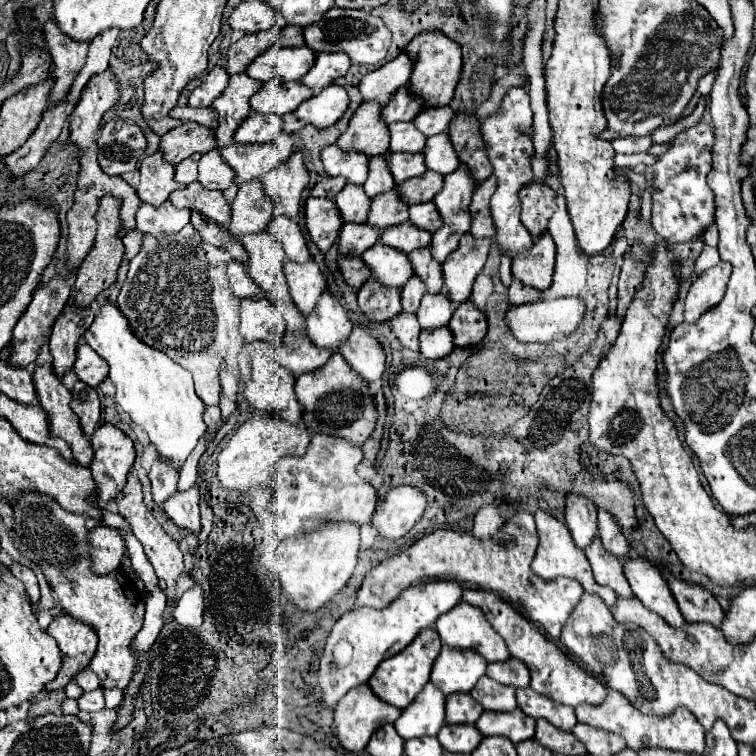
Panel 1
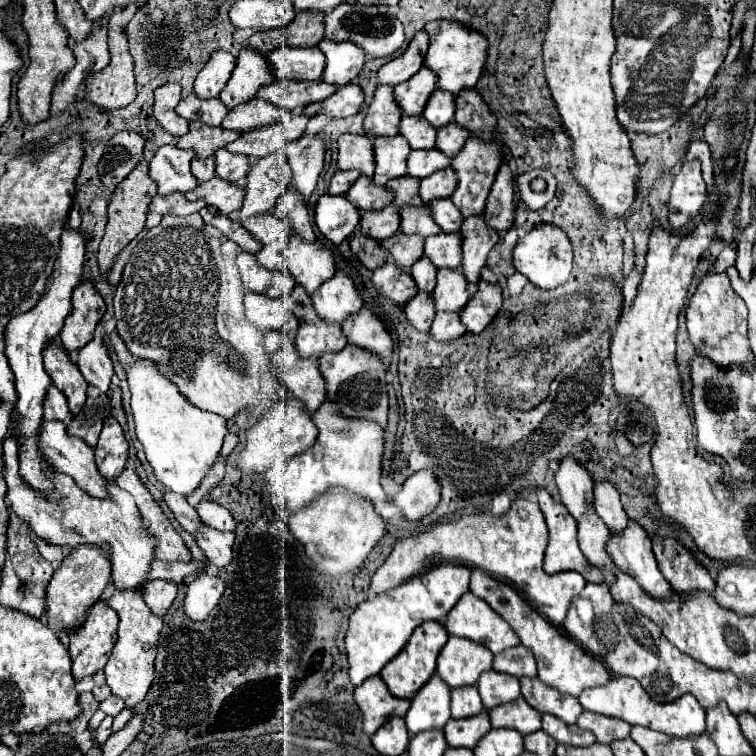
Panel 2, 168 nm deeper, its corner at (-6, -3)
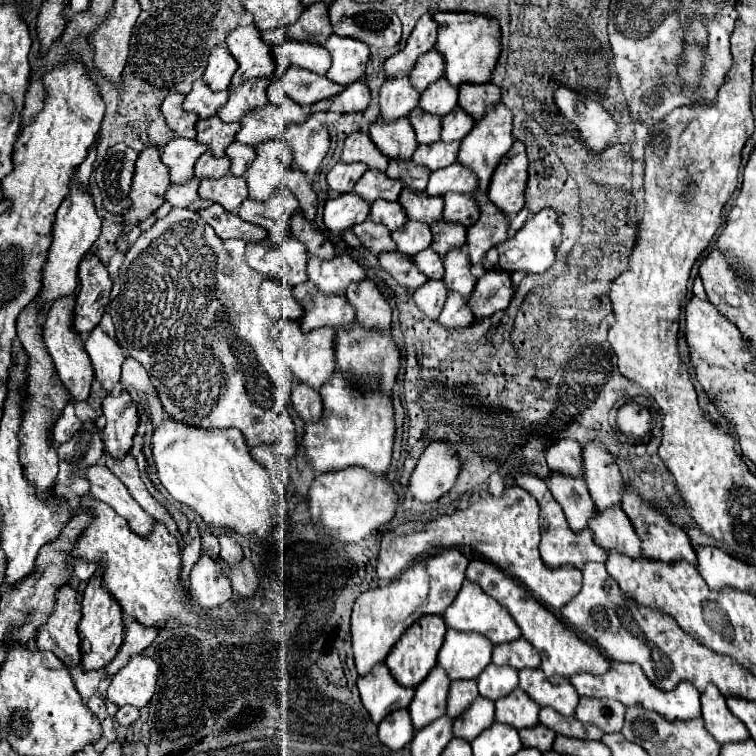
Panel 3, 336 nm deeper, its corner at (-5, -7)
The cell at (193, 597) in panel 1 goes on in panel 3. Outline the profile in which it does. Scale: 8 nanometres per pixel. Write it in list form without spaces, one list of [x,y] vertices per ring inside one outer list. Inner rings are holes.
[[[201,555],[201,559],[195,563],[191,571],[189,593],[191,593],[191,601],[207,611],[227,603],[233,597],[229,579],[223,575],[217,563],[207,555]]]

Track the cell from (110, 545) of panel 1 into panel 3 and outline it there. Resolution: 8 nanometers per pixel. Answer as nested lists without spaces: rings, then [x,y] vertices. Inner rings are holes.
[[[61,587],[61,591],[57,591],[57,603],[53,607],[53,615],[49,615],[45,627],[41,627],[41,631],[37,631],[37,649],[55,653],[67,667],[77,665],[81,661],[81,641],[79,641],[79,633],[77,633],[79,621],[81,621],[81,605],[77,601],[77,589]]]

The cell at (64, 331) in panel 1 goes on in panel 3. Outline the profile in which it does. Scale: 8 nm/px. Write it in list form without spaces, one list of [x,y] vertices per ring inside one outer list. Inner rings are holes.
[[[87,255],[79,265],[79,293],[73,309],[73,329],[77,333],[89,333],[99,325],[113,283],[107,277],[107,269],[95,255]]]

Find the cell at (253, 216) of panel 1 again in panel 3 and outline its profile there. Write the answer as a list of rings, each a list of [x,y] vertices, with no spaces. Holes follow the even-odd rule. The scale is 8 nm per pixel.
[[[271,139],[255,147],[255,163],[247,169],[245,179],[249,187],[249,197],[257,201],[269,199],[273,191],[283,185],[285,173],[291,167],[291,151],[285,139]]]

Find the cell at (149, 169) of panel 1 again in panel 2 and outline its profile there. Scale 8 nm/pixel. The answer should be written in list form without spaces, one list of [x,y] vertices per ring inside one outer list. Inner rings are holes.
[[[174,143],[162,145],[154,159],[150,161],[150,177],[158,185],[160,195],[168,195],[174,191],[190,191],[196,187],[196,179],[190,173],[190,161],[194,159],[192,149],[178,149]]]

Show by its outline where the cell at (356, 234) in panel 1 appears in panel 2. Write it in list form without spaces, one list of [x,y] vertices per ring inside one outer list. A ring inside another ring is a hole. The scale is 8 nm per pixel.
[[[388,205],[382,211],[366,211],[360,219],[360,231],[364,235],[376,237],[378,241],[388,239],[400,229],[400,213],[396,205]]]

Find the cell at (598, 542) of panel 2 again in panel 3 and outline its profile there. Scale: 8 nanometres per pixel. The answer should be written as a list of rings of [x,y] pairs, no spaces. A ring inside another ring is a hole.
[[[551,473],[547,485],[553,497],[557,499],[557,503],[563,507],[569,527],[573,531],[583,531],[589,525],[589,519],[597,515],[595,503],[589,497],[585,481]]]

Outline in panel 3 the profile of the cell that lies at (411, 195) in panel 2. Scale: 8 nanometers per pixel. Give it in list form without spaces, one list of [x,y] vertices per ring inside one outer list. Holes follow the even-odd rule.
[[[411,159],[405,161],[405,163],[403,161],[389,163],[389,167],[387,167],[385,173],[387,173],[389,179],[401,179],[405,187],[409,187],[409,189],[413,189],[417,193],[425,191],[427,181],[429,181],[429,175],[431,175],[425,167],[415,165]]]

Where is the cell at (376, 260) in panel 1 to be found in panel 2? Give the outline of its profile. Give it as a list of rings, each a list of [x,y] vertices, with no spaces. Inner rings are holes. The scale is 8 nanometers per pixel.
[[[396,231],[396,235],[382,241],[382,247],[386,247],[386,251],[394,257],[394,263],[398,263],[398,267],[402,267],[404,271],[410,271],[414,261],[424,251],[424,237]]]

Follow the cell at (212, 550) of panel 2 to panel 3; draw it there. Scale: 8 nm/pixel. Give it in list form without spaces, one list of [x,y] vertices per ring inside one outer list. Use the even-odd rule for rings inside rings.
[[[217,557],[217,563],[219,567],[225,571],[227,579],[231,581],[231,587],[235,591],[235,595],[239,597],[251,597],[259,585],[259,579],[257,579],[257,573],[253,569],[253,565],[247,561],[247,559],[241,559],[241,563],[237,567],[227,567],[227,563]]]

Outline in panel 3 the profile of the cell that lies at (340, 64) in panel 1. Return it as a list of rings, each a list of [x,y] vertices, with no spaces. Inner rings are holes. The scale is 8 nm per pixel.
[[[331,35],[325,43],[325,49],[331,55],[331,69],[327,77],[339,85],[351,85],[359,81],[365,73],[369,61],[369,47],[355,39],[345,39],[339,35]]]

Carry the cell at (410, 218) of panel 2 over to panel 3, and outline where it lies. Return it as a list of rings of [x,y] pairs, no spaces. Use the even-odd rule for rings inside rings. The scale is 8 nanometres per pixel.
[[[403,189],[399,195],[399,203],[403,205],[409,221],[421,223],[437,223],[443,213],[443,197],[429,197],[427,193],[417,193],[411,189]]]

